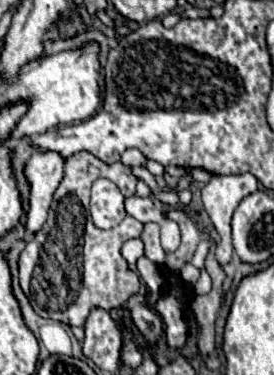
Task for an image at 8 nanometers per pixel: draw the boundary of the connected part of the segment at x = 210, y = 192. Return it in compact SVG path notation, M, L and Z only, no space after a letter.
M229 174L211 176L211 180L201 190L205 212L209 214L221 240L217 244L217 260L225 266L233 258L231 244L231 216L239 202L257 190L257 178L253 174Z

